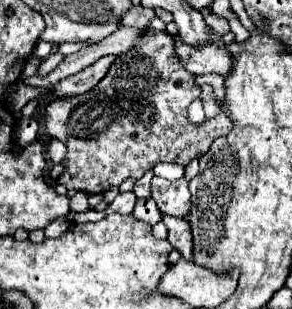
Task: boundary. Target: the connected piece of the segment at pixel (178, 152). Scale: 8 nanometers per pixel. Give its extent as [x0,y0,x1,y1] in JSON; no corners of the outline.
[46,32,234,194]

